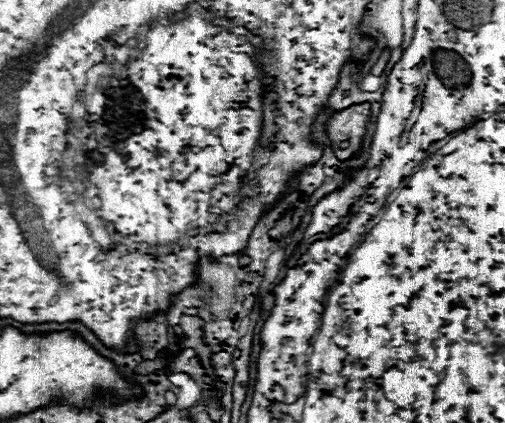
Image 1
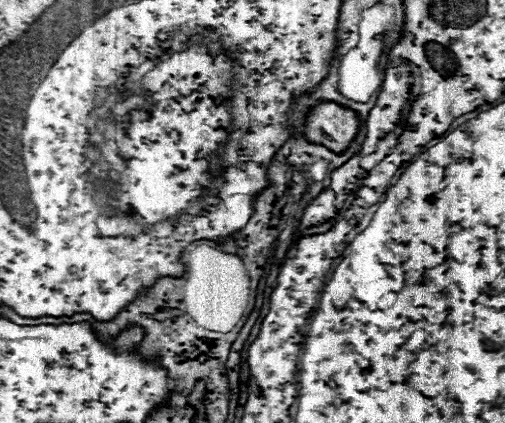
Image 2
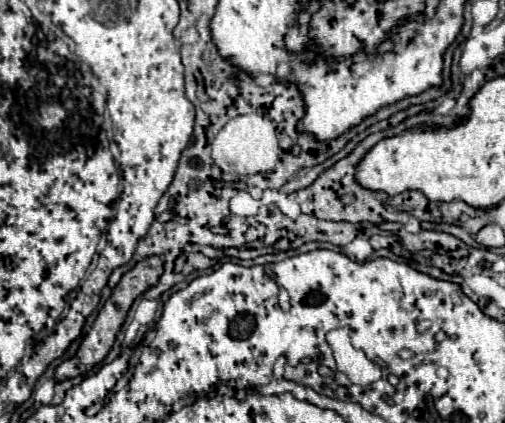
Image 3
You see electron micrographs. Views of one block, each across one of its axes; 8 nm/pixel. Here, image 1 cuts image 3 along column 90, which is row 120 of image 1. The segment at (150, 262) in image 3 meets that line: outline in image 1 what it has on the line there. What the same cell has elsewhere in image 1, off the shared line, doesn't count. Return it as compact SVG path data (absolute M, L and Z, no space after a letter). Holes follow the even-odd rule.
M356 104L332 114L326 124L326 134L332 144L332 152L338 160L352 158L362 144L366 126L370 124L370 104Z

